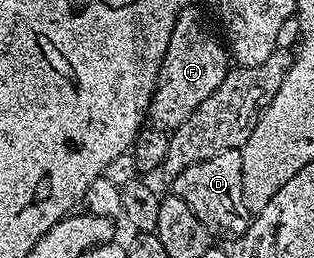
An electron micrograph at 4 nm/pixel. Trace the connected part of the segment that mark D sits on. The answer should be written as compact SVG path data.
M240 150L222 151L194 167L186 167L179 175L171 178L171 192L179 196L194 211L202 226L206 227L213 238L225 237L235 242L248 230L250 214L246 198L242 195L242 155Z

